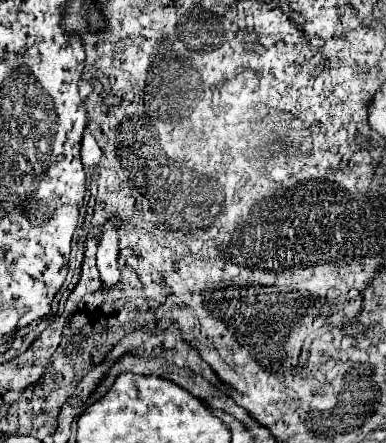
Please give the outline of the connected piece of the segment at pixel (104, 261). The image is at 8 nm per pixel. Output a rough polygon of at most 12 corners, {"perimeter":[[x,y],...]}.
{"perimeter":[[106,223],[98,245],[102,289],[120,279],[118,231]]}

